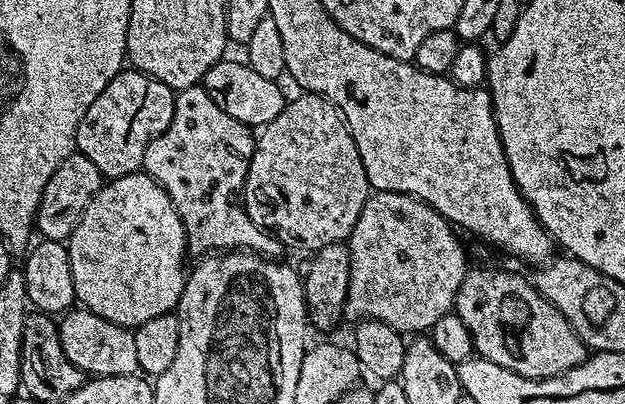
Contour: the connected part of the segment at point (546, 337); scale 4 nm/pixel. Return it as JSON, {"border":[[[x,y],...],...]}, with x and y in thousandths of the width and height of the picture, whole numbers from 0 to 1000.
{"border":[[[755,663],[749,671],[731,720],[725,770],[750,809],[760,874],[782,889],[782,899],[814,908],[814,918],[827,928],[898,928],[942,881],[939,856],[917,819],[904,780],[870,740],[845,688],[842,696],[805,666]]]}

